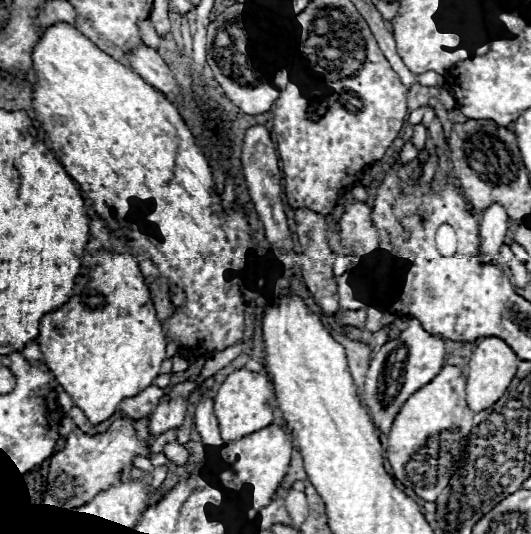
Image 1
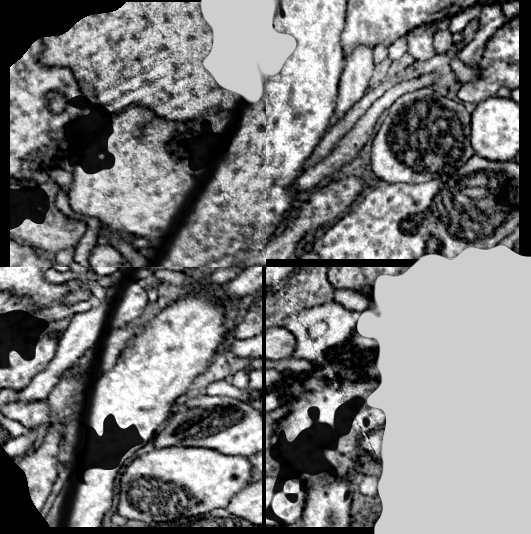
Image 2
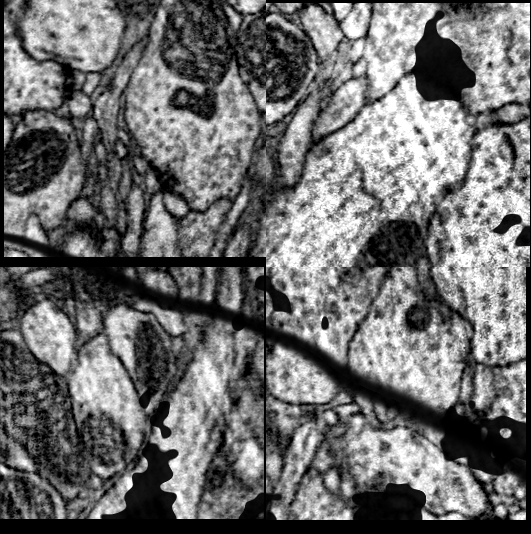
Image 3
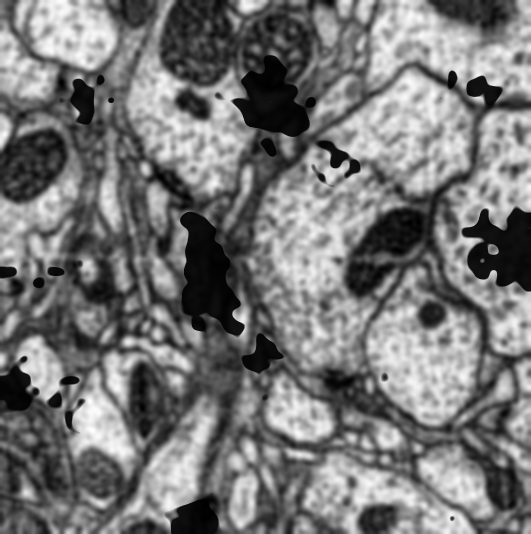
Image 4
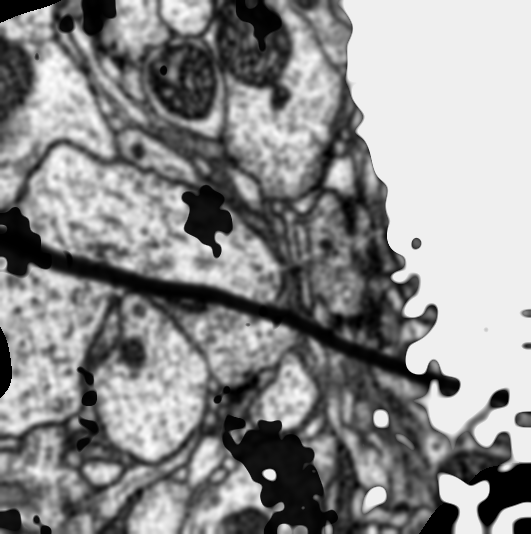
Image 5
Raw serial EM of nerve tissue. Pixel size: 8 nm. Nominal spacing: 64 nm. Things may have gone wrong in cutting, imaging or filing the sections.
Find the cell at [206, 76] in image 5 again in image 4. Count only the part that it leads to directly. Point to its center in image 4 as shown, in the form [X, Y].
[278, 51]

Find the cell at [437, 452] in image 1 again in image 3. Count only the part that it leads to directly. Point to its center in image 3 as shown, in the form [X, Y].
[104, 404]

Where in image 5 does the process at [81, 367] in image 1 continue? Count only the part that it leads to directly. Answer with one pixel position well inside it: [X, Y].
[150, 390]

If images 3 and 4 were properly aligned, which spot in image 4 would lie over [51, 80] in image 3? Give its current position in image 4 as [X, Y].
[53, 78]

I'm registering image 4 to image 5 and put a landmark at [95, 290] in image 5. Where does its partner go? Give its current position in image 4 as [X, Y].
[448, 252]

